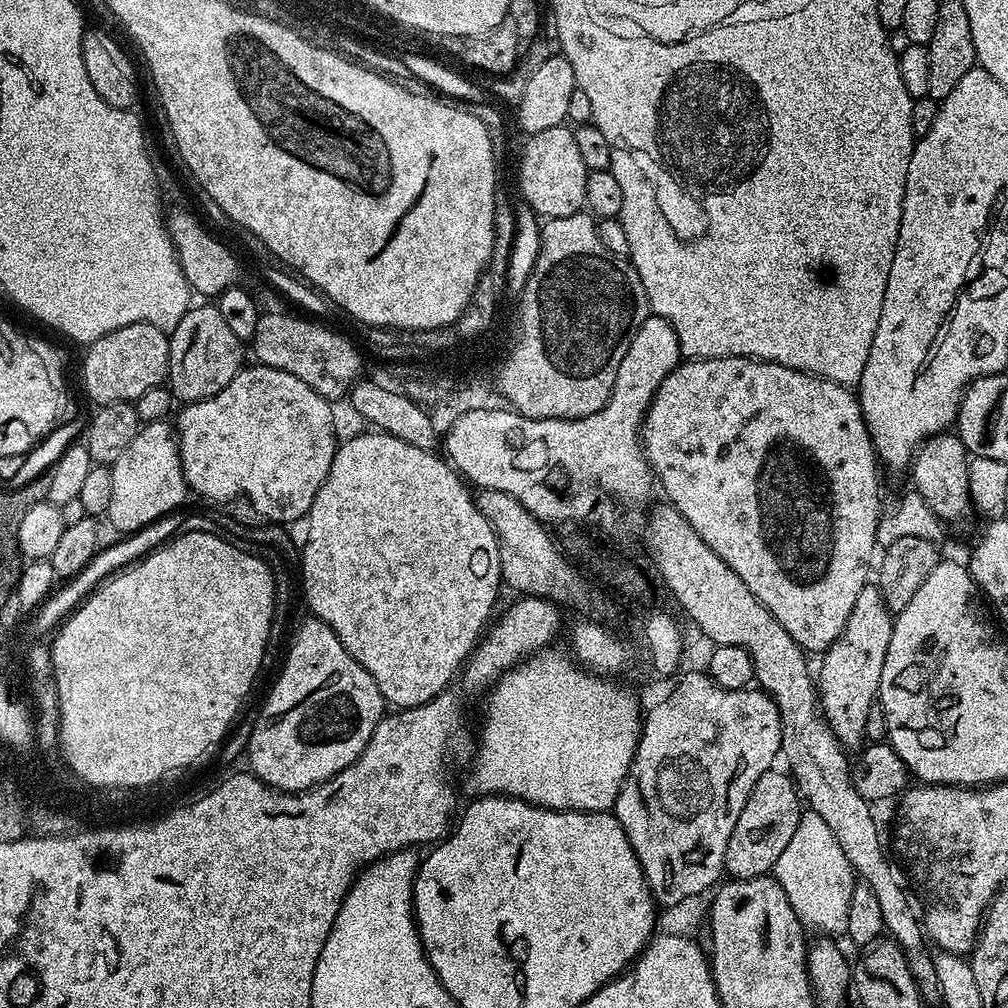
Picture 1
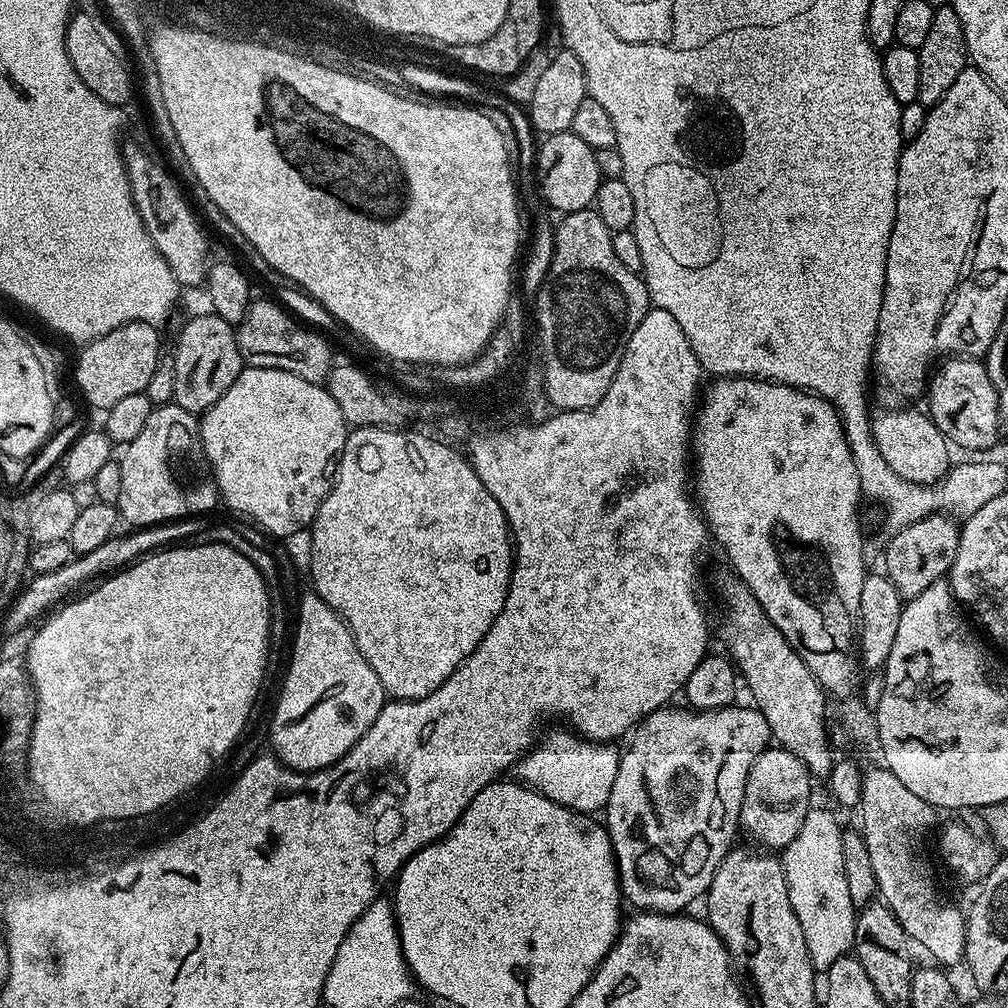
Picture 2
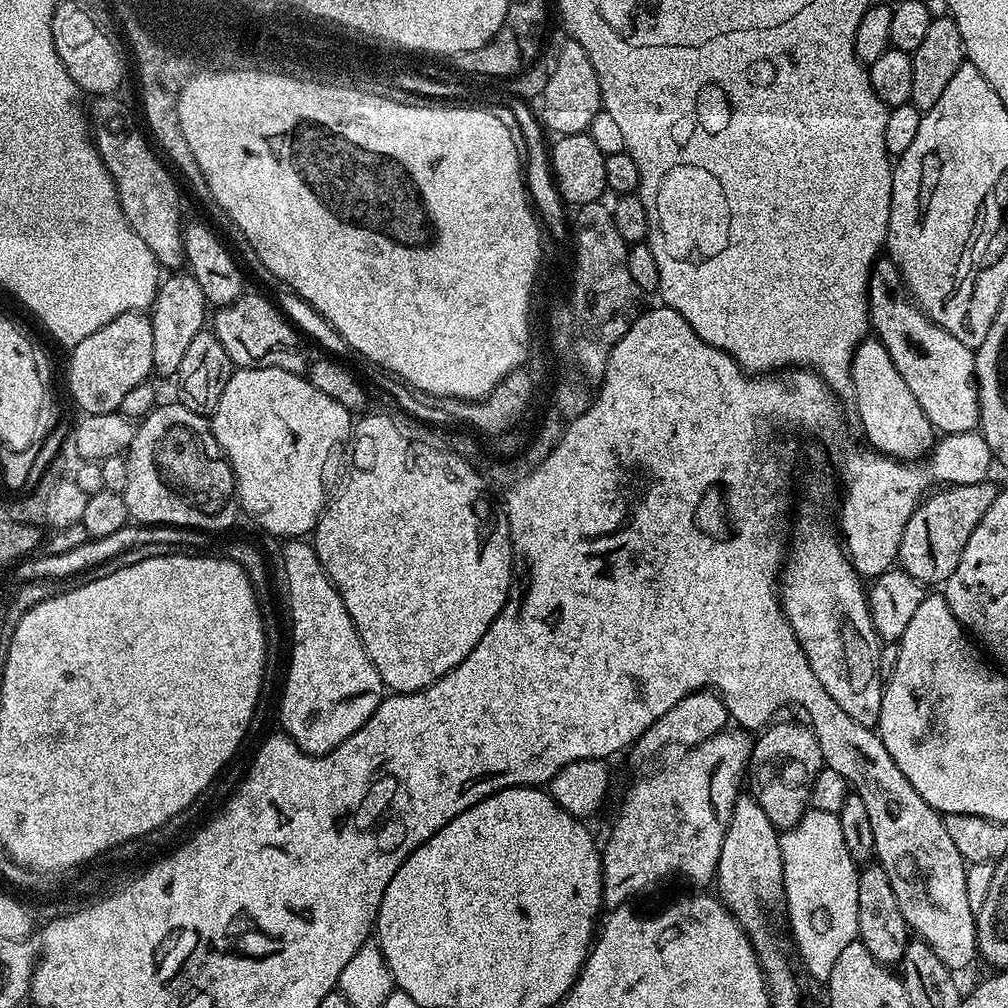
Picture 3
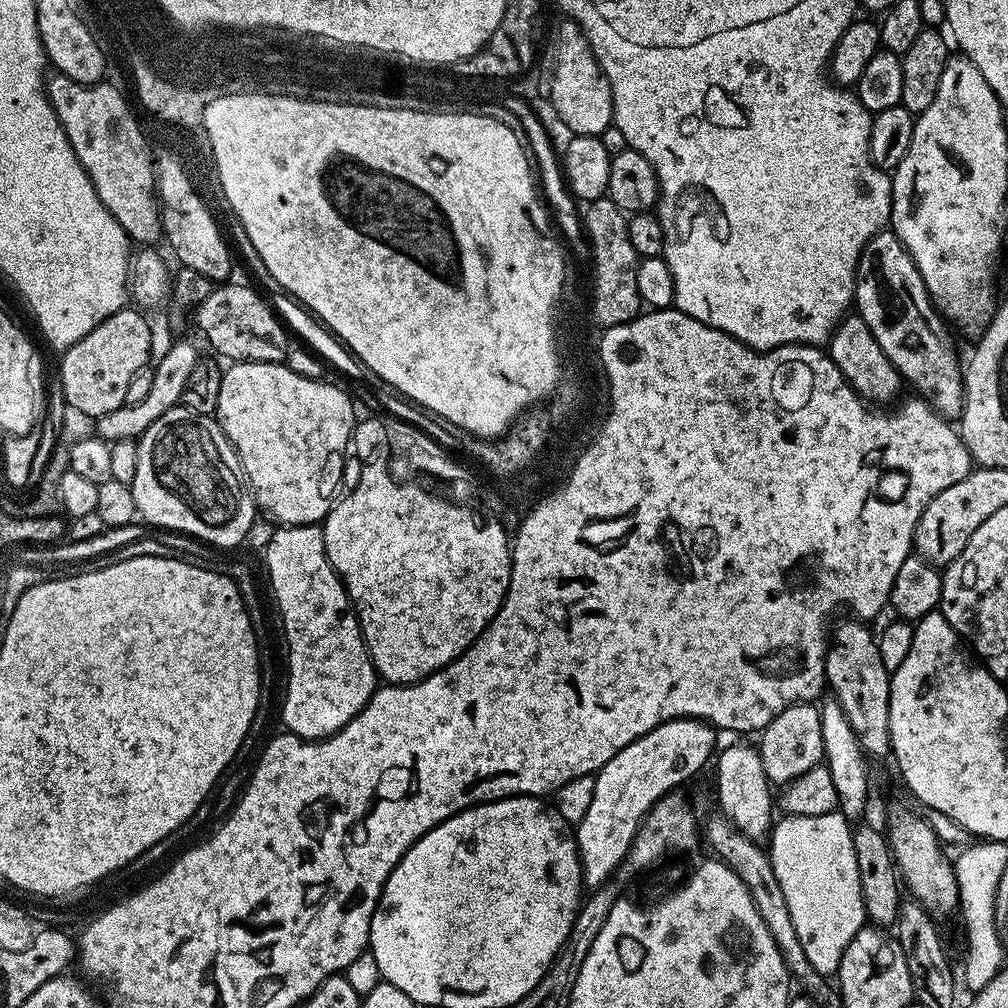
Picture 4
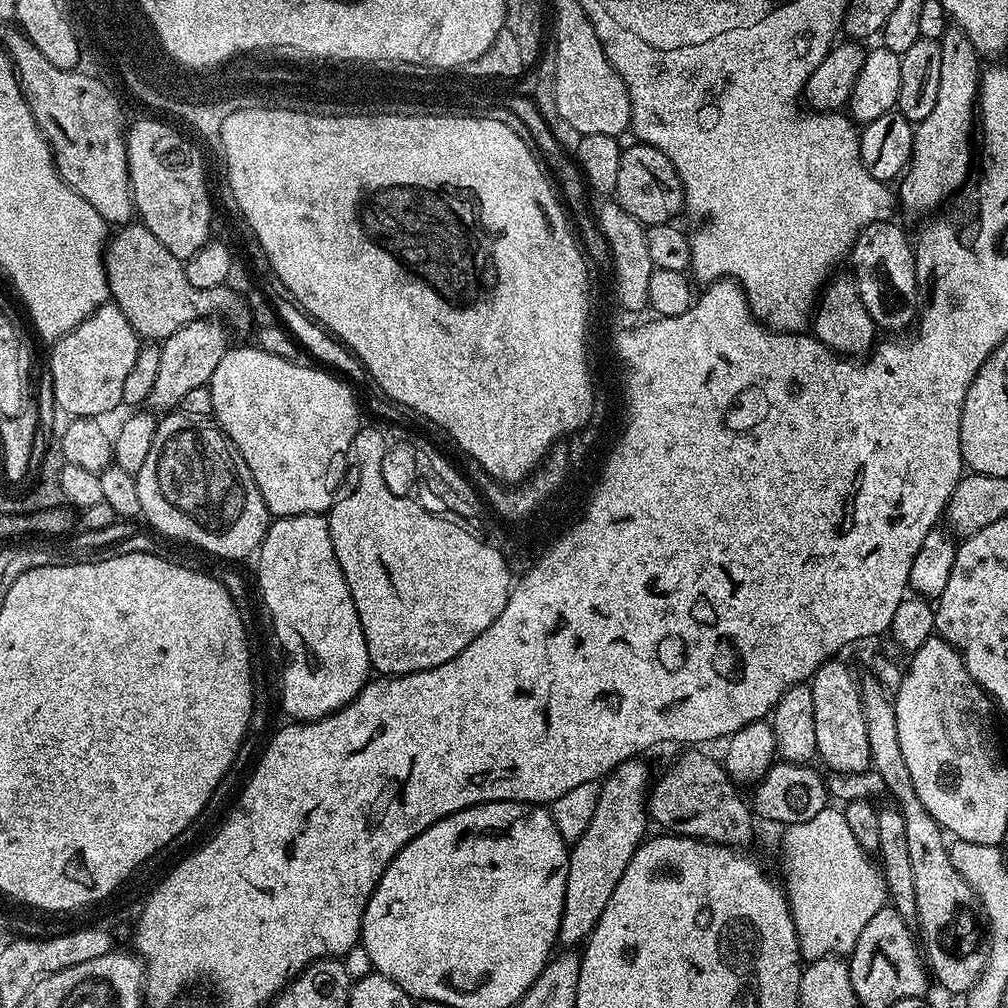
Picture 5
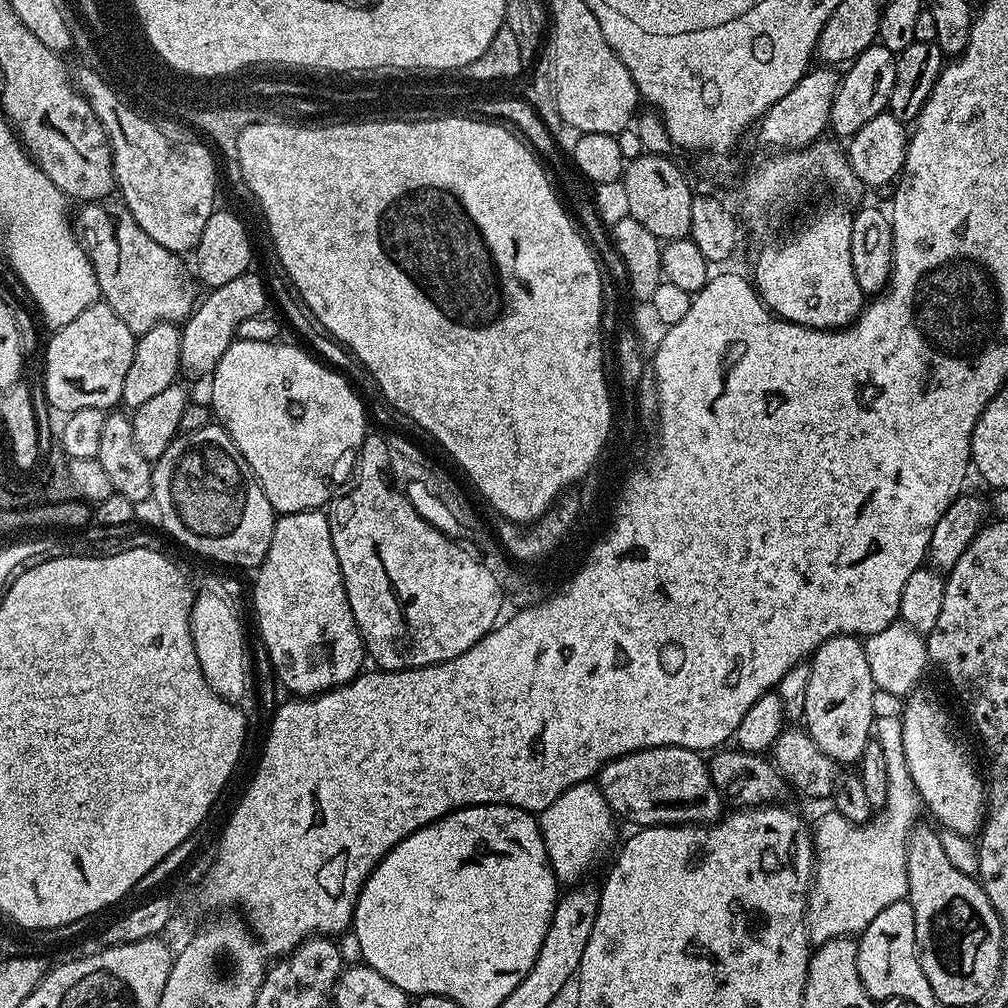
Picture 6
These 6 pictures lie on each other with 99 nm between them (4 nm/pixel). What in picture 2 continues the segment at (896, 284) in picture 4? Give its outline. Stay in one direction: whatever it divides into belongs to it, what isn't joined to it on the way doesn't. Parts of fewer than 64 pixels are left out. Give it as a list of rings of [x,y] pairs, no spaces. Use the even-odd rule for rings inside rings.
[[[948,358],[931,373],[926,388],[926,411],[942,430],[949,445],[965,448],[968,454],[984,454],[1002,436],[1000,403],[990,382],[987,367],[976,358]],[[945,363],[945,364],[944,364]],[[944,364],[944,365],[943,365]],[[941,366],[940,369],[938,369]],[[937,371],[937,372],[936,372]]]

